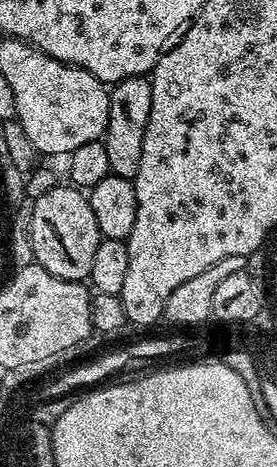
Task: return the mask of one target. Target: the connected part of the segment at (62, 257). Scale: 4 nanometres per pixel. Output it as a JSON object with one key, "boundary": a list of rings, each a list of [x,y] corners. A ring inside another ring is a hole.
{"boundary":[[[56,186],[49,189],[41,197],[35,198],[33,206],[33,216],[30,231],[29,247],[33,255],[34,263],[49,270],[57,278],[66,280],[86,281],[93,270],[93,258],[97,255],[97,246],[100,242],[99,227],[97,226],[97,217],[93,215],[93,206],[86,191],[80,190],[74,186]]]}

